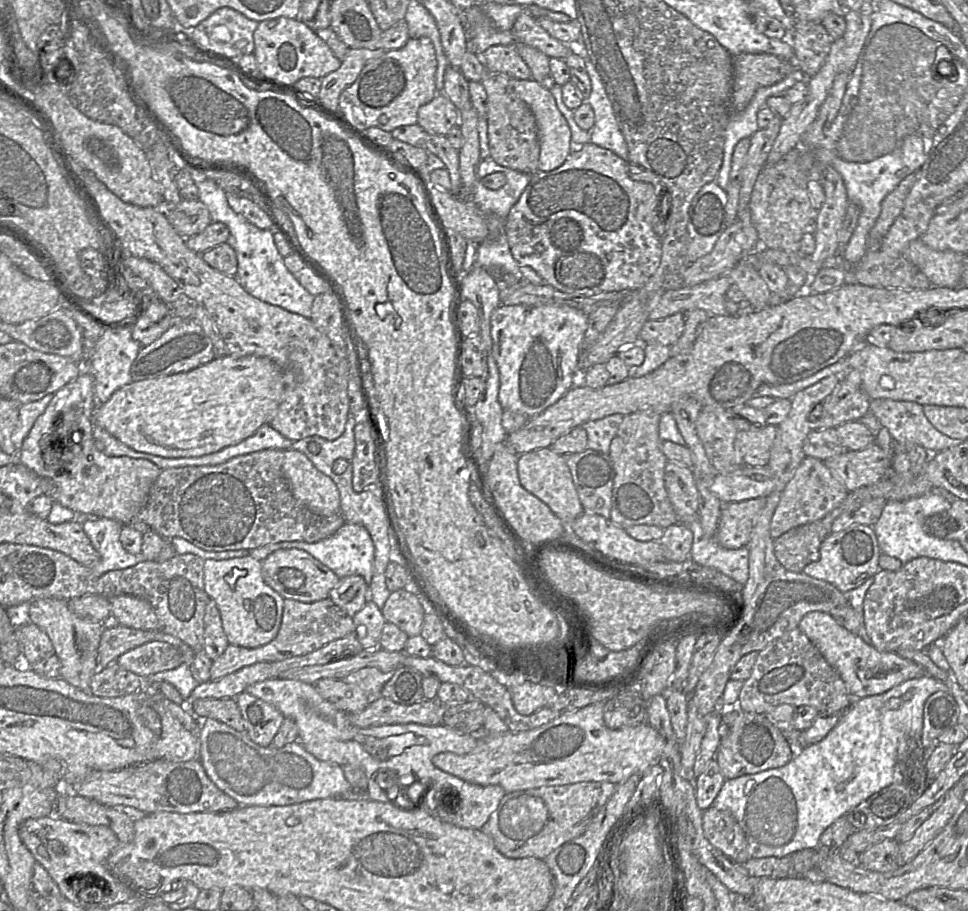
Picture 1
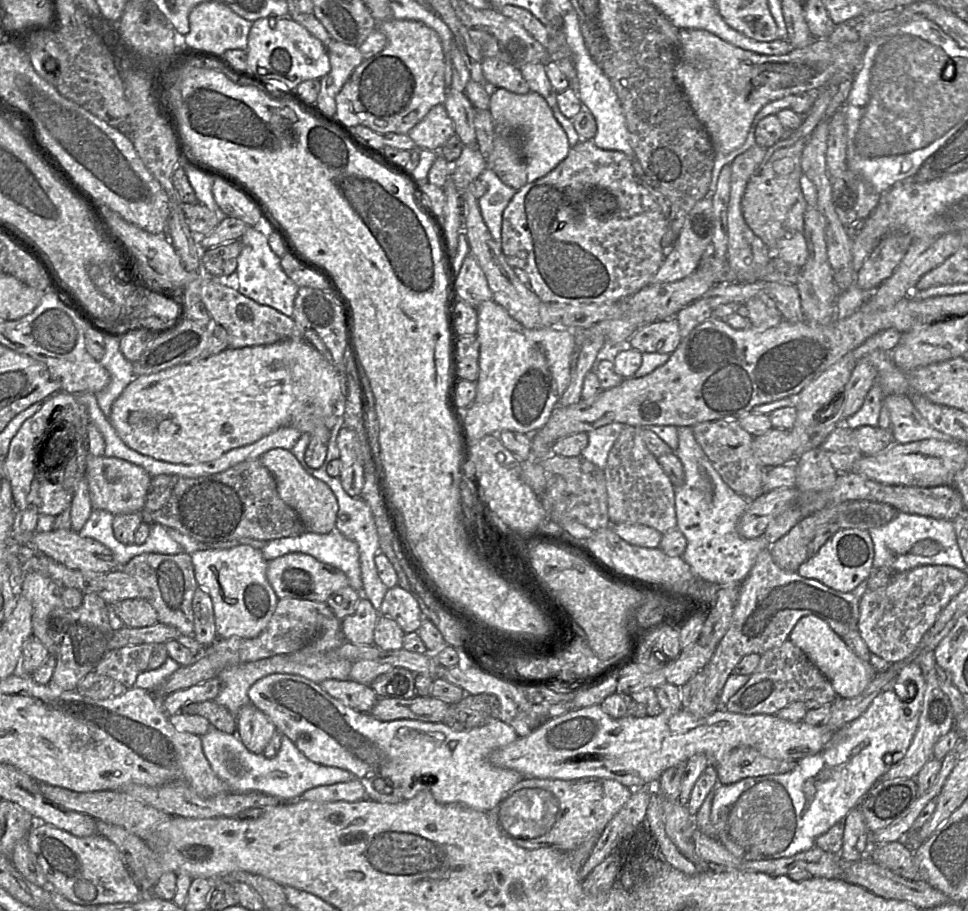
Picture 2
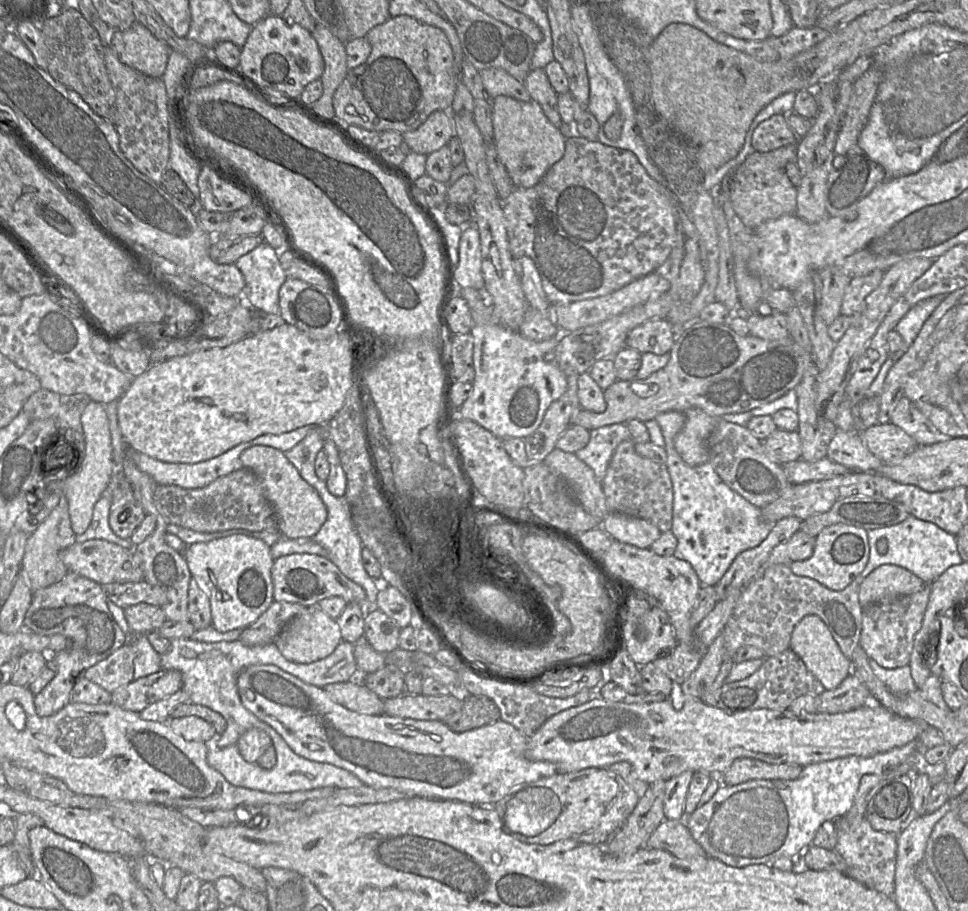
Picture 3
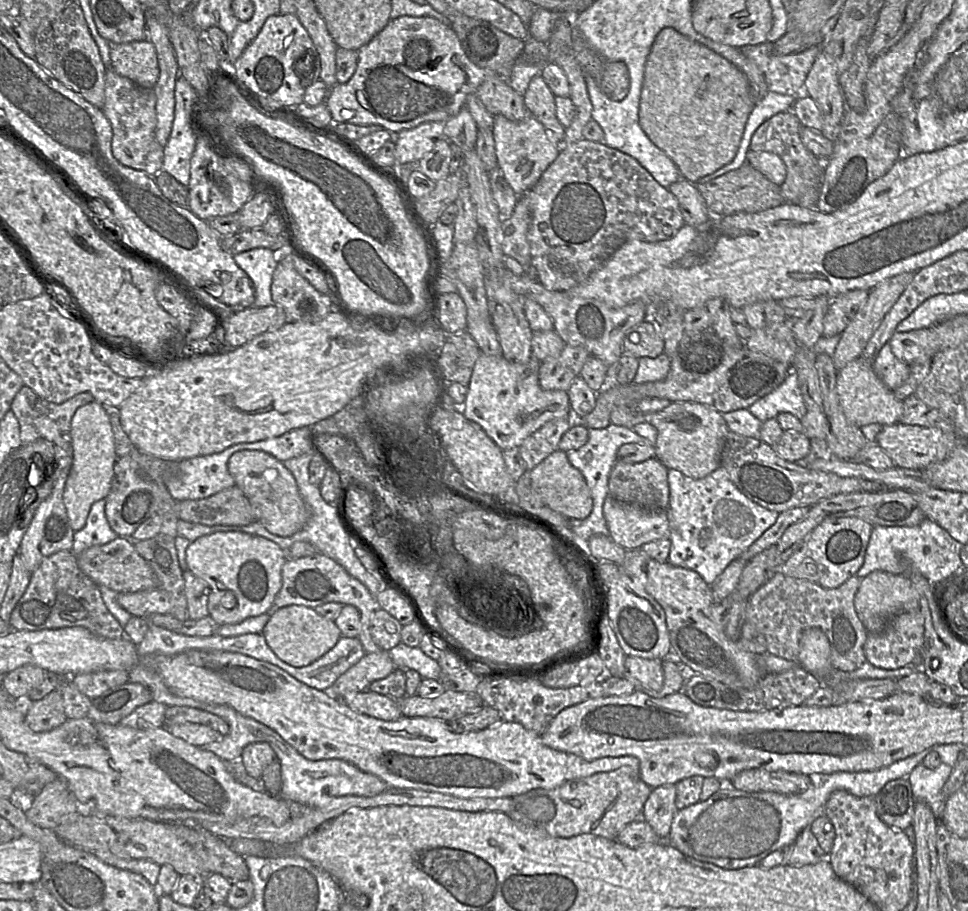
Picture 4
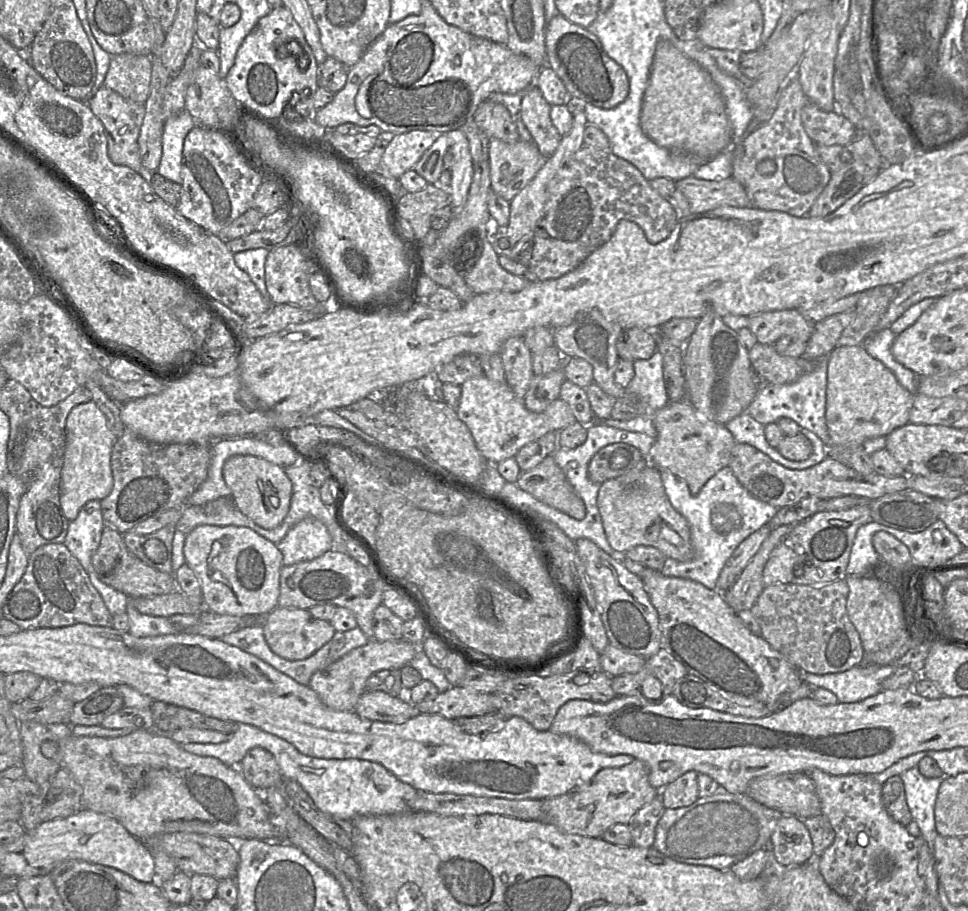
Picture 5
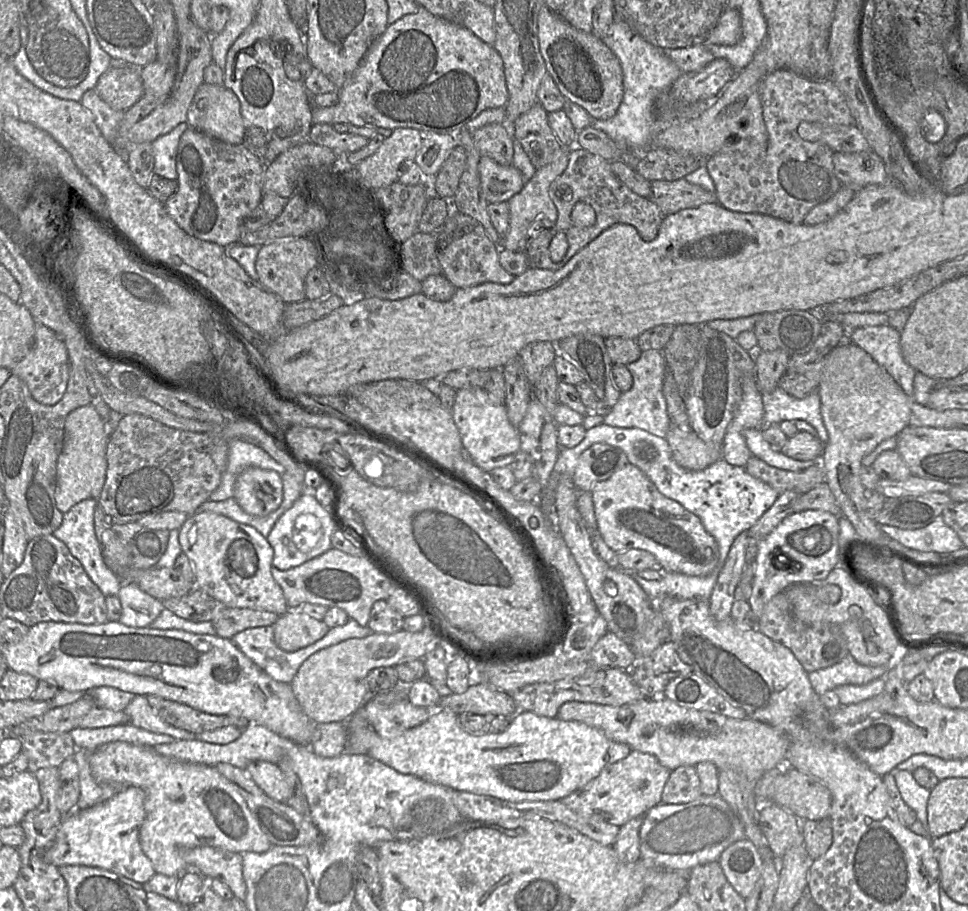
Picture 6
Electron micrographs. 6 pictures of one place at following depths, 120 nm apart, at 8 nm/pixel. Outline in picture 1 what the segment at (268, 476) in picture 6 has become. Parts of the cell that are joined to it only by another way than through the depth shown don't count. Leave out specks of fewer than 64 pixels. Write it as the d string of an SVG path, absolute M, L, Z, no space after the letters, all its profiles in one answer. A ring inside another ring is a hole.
M292 448L285 450L282 470L293 496L301 504L322 516L340 513L336 484L319 471L305 454Z

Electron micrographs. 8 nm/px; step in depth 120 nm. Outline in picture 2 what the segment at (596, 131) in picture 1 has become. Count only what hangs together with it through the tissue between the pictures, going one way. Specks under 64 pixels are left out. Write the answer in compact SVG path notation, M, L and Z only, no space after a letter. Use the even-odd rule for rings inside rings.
M573 9L563 14L562 32L565 36L565 47L568 48L577 71L576 87L574 88L583 107L587 108L596 120L597 132L592 141L600 149L624 153L635 166L637 157L630 144L626 118L621 103L610 80L592 60L584 44L577 14Z

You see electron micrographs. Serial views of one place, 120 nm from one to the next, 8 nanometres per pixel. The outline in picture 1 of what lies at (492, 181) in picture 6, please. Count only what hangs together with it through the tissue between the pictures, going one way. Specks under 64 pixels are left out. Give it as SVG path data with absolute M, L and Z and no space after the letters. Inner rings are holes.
M511 79L510 85L517 96L529 106L535 117L540 145L538 171L548 172L560 167L571 152L571 130L565 117L557 108L553 94L533 79Z

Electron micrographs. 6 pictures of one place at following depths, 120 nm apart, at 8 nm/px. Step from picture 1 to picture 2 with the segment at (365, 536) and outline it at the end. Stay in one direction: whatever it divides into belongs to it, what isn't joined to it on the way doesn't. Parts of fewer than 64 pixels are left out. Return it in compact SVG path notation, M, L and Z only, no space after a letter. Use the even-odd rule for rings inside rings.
M333 529L326 534L305 531L300 536L273 539L268 541L267 545L262 548L261 551L266 561L271 561L291 552L301 552L311 555L317 560L343 571L348 578L349 586L360 592L362 595L363 583L361 578L358 545L355 541L345 537L337 529Z

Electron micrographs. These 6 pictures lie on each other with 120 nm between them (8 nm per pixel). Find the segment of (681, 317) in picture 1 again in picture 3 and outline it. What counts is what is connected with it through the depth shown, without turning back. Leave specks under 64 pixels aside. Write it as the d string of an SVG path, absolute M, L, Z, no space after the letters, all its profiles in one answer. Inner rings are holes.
M651 319L633 328L626 339L625 346L641 354L670 353L678 331L666 319Z

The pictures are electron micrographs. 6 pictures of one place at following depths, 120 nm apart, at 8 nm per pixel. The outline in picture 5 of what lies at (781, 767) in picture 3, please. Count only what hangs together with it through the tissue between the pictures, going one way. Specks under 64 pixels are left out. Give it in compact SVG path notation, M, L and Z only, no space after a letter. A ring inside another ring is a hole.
M805 772L754 778L746 795L767 808L802 820L821 814L816 786Z

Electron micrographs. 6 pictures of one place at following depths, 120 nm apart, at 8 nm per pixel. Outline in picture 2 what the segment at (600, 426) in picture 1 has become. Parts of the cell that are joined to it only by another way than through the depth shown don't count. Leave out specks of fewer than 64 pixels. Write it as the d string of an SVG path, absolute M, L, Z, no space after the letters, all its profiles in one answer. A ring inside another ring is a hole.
M613 422L588 432L589 441L581 456L604 469L609 452L625 426L623 423Z

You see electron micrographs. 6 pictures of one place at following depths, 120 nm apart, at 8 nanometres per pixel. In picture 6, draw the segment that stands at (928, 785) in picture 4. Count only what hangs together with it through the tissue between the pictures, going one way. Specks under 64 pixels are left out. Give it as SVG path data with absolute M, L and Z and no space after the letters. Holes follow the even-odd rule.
M896 770L893 773L896 785L904 802L915 811L917 820L928 829L927 804L931 790L922 787L907 770Z

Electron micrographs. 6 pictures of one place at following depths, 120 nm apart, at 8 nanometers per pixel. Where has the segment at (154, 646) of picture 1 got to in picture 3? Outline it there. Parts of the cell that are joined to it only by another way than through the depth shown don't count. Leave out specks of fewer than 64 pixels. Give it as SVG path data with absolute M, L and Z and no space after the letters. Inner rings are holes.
M126 643L106 659L86 669L82 676L112 693L134 680L135 655L134 647Z

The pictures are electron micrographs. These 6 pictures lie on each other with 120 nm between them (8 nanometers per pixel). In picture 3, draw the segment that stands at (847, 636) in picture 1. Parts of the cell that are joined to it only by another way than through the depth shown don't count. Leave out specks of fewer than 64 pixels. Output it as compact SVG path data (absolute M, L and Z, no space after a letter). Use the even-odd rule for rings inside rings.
M805 616L792 632L790 649L803 661L807 669L826 690L837 688L852 672L852 661L844 656L828 627L819 616Z

